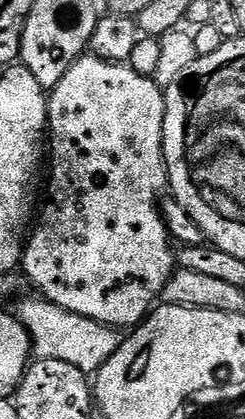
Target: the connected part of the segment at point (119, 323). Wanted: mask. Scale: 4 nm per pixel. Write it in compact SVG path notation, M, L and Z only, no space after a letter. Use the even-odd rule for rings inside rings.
M85 53L77 63L70 65L66 77L62 77L62 81L58 81L56 88L48 95L47 134L50 136L50 151L52 147L52 180L48 183L48 204L45 205L40 220L38 220L39 215L35 220L24 245L22 271L26 279L28 274L29 281L40 290L37 292L48 302L70 313L90 317L94 321L117 329L135 328L148 318L163 296L164 286L172 279L172 272L178 267L174 240L168 232L163 217L160 216L160 200L169 190L168 170L164 160L164 118L166 117L164 92L165 88L159 87L153 76L138 73L127 62L108 62L91 53Z

